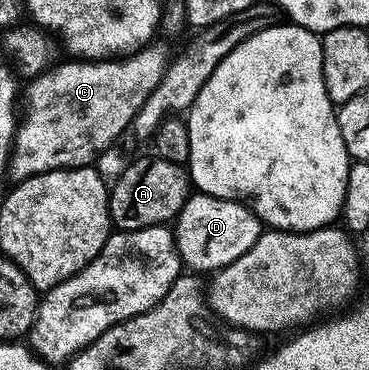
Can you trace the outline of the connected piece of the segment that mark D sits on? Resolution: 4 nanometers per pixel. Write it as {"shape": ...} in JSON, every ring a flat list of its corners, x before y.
{"shape":[[196,192,184,201,184,207,176,215,174,233,181,263,189,271,215,272,229,266,234,260,238,260,238,256,254,248,262,233,262,223,241,202,231,202]]}

